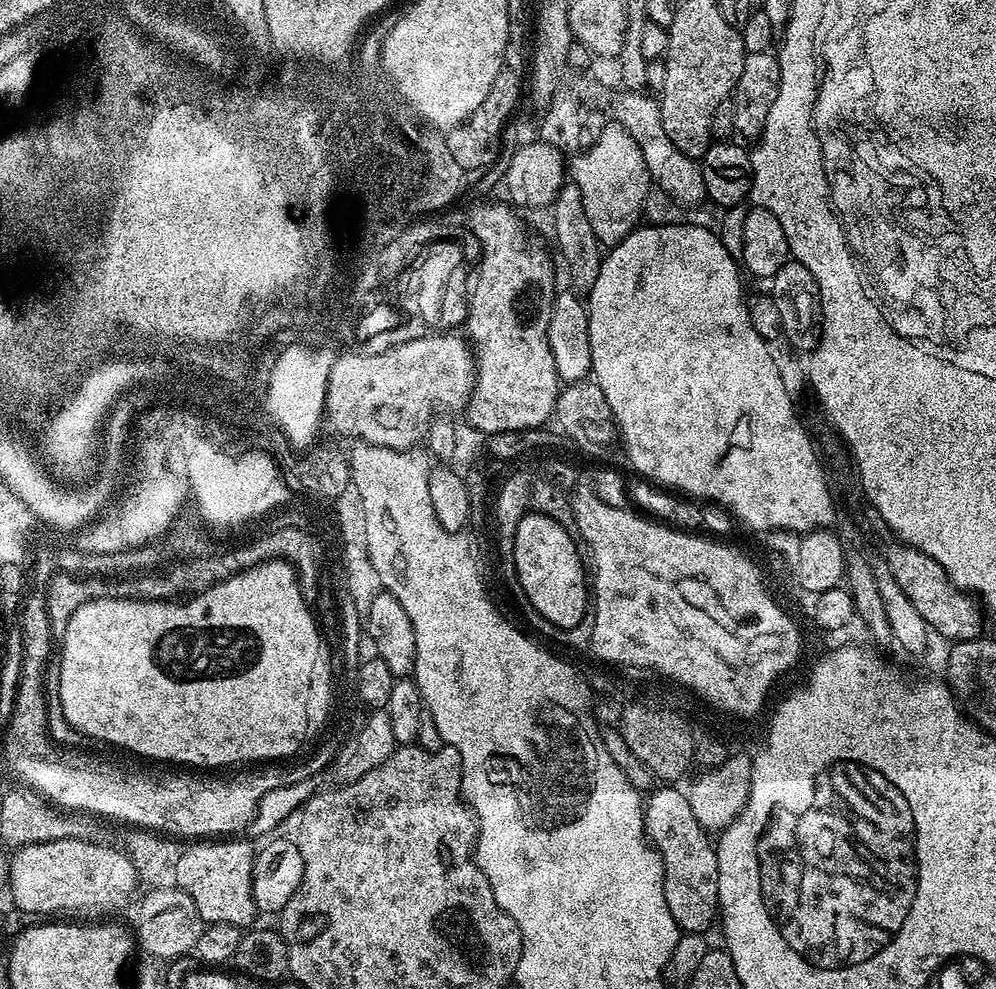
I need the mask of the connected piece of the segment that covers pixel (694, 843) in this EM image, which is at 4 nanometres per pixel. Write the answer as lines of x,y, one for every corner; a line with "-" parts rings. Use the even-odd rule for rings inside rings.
660,786
657,792
649,791
644,806
644,834
660,853
664,863
664,893
670,915
678,922
681,933
707,933
707,928
717,923
718,862
716,850
709,833
694,818
690,802
676,786

